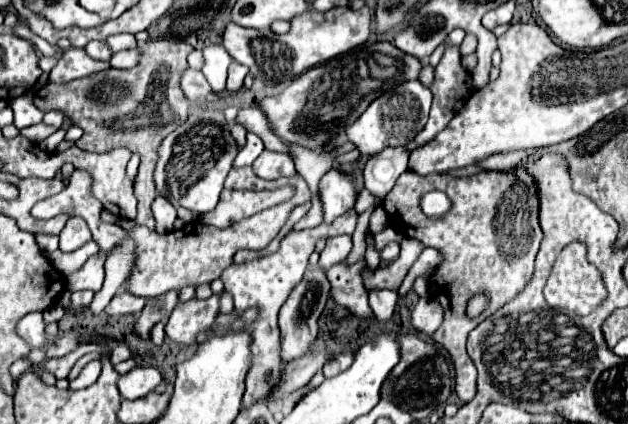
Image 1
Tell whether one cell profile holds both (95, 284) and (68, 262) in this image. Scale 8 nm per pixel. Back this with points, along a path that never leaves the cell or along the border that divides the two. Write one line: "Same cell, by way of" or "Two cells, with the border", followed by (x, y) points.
Two cells, with the border (64, 276), (78, 271), (89, 257), (92, 257), (100, 250)

